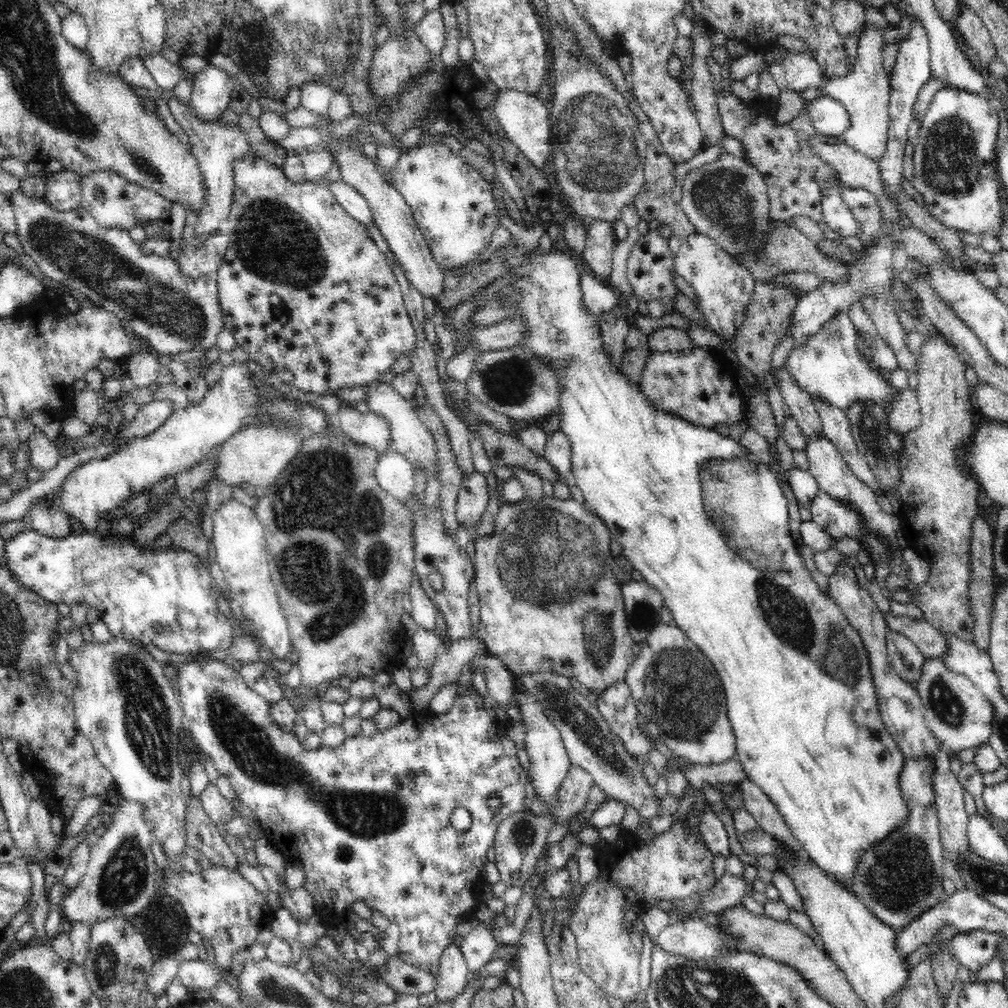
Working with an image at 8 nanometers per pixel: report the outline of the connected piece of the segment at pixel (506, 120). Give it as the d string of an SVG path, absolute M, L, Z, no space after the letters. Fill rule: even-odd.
M504 89L497 92L493 109L507 137L526 155L536 167L542 168L552 154L552 128L549 120L549 105L543 103L536 95L515 90Z

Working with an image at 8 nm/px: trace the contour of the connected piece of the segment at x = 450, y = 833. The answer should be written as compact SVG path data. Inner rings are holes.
M190 660L190 662L180 662L178 664L177 698L180 703L182 702L183 710L186 718L188 718L189 730L192 732L192 738L198 744L198 748L216 762L216 768L220 775L223 774L228 777L239 800L256 814L264 834L278 850L282 851L288 864L292 861L298 861L304 866L303 888L313 896L315 912L320 916L325 926L339 929L347 927L347 915L351 911L353 912L352 906L361 900L368 908L382 912L386 918L390 919L390 922L398 925L398 929L400 929L398 950L400 960L436 977L444 948L454 944L452 940L457 938L454 932L456 922L459 918L464 918L468 912L472 912L472 908L476 906L474 890L476 890L476 884L480 880L480 870L484 868L484 864L488 863L486 851L493 845L498 825L510 814L522 812L524 808L530 808L533 803L533 784L532 781L528 781L528 777L524 774L524 769L516 757L518 752L516 743L507 737L507 729L488 715L486 706L484 706L484 698L475 689L470 694L456 698L456 702L453 702L452 708L448 712L434 716L430 730L428 730L426 720L422 718L422 712L412 710L406 720L400 720L400 724L386 725L371 738L358 734L354 737L346 737L338 748L320 747L314 751L306 750L304 744L298 740L298 736L293 731L278 727L276 721L270 717L271 706L256 691L244 684L244 680L236 672L236 668L232 670L232 668L228 668L228 665L224 666L222 661ZM494 794L500 798L500 808L497 813L494 813L488 805L488 798ZM460 806L470 812L472 819L470 828L463 832L456 830L450 823L452 810Z

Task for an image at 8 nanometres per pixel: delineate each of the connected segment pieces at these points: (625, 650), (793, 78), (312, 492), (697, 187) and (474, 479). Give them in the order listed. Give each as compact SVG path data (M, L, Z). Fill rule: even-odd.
M546 495L542 500L525 497L524 500L514 504L504 502L494 520L494 532L488 536L477 538L475 544L476 553L473 562L475 564L475 586L480 599L480 623L476 636L482 640L482 647L486 653L498 657L515 674L528 674L528 672L556 673L577 681L579 687L586 687L589 692L596 692L596 694L602 693L606 687L612 686L615 682L625 680L626 671L635 657L632 653L632 645L635 640L629 633L629 622L625 614L625 601L621 589L622 584L612 576L610 566L608 566L610 556L613 556L610 532L598 516L588 510L584 504L576 502L572 497L569 500L559 500L554 496L548 497Z
M788 53L781 64L787 76L787 88L793 93L797 94L822 82L822 69L812 54Z
M332 423L324 434L308 436L300 446L298 454L288 463L285 470L274 481L266 494L259 498L255 514L258 521L264 526L269 570L271 581L274 583L279 604L284 616L287 618L287 625L291 644L298 652L300 669L300 684L296 689L306 694L306 690L315 688L320 691L324 688L327 680L334 683L342 677L344 682L355 681L359 678L376 678L378 672L382 672L384 664L392 658L392 650L396 646L398 634L402 632L402 615L405 613L404 594L409 592L412 584L412 576L415 570L414 558L414 512L406 509L406 506L395 500L386 490L383 490L376 479L376 466L378 464L379 452L369 446L360 444L354 439L346 436L344 431Z
M724 153L714 162L690 170L682 180L680 205L698 234L714 239L729 255L760 254L768 240L769 196L764 177L744 158Z
M474 471L463 478L461 486L456 504L457 520L460 526L472 530L488 506L490 492L487 478Z

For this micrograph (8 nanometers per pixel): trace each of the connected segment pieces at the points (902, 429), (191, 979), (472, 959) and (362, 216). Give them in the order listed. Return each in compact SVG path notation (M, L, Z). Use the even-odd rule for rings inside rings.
M909 386L906 390L901 390L892 403L893 407L888 415L892 432L897 431L906 436L908 431L918 428L922 420L922 413L917 392L912 387Z
M194 960L182 961L176 977L189 990L194 992L198 989L213 990L224 978L220 970L216 970L206 961Z
M476 924L464 937L461 952L465 957L469 973L476 973L495 958L500 944L496 942L491 930L484 924Z
M342 180L330 182L326 186L333 192L340 206L352 218L357 219L366 227L376 225L368 201L355 188L347 186Z

